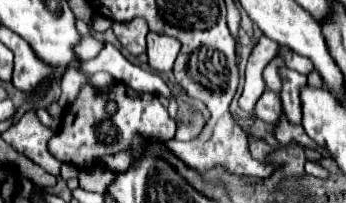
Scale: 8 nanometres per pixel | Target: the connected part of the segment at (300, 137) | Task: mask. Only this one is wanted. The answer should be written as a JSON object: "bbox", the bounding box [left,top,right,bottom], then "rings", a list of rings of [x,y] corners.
{"bbox":[274,117,328,157],"rings":[[[282,117],[282,119],[280,119],[280,123],[278,123],[278,127],[276,127],[274,135],[276,135],[276,139],[278,139],[280,143],[296,141],[296,143],[298,143],[298,145],[302,145],[302,147],[314,147],[314,149],[318,149],[322,155],[326,155],[326,157],[328,157],[328,153],[324,153],[324,149],[316,147],[316,143],[312,143],[312,139],[308,139],[308,137],[306,137],[306,133],[304,133],[304,129],[302,129],[300,125],[290,125],[290,123],[286,121],[286,117]]]}

